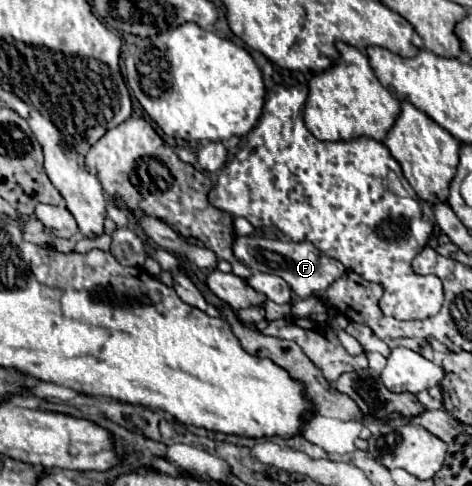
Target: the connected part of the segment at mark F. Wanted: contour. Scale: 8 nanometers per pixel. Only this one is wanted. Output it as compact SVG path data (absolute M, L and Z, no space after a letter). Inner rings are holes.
M248 235L248 237L236 237L232 249L236 259L242 261L252 271L280 275L300 299L306 299L310 295L320 295L320 291L324 291L328 283L334 283L346 271L346 267L340 261L326 257L310 241L296 243L296 241L278 241L260 235Z

